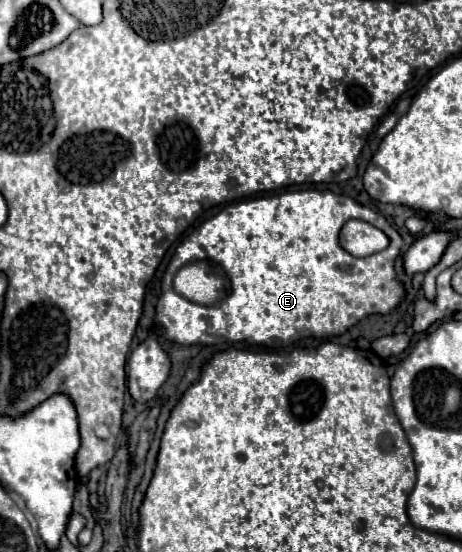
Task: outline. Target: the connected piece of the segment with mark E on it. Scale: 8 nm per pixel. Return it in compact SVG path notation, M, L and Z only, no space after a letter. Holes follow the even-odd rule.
M286 191L272 197L256 197L246 199L234 205L228 205L216 217L208 219L202 227L198 227L172 257L164 281L162 281L162 297L156 307L156 325L160 325L168 339L184 345L210 345L222 341L246 341L256 345L288 345L304 337L328 339L346 333L366 315L388 315L394 313L398 303L406 299L404 283L396 275L396 259L402 247L400 233L376 211L366 205L360 205L348 195L338 195L332 191ZM348 219L362 219L384 231L390 239L390 245L380 253L368 257L354 257L344 251L338 243L338 233ZM198 261L214 261L222 263L222 269L230 281L230 293L222 297L216 305L204 307L188 301L172 289L172 279L180 265L198 263Z

